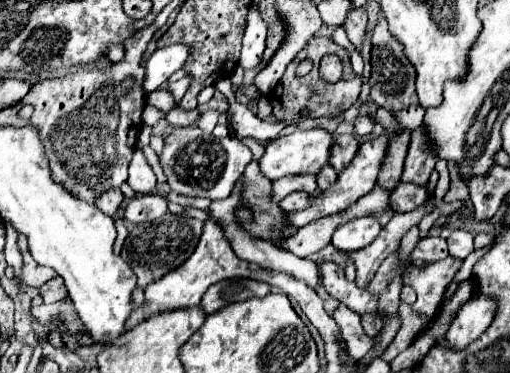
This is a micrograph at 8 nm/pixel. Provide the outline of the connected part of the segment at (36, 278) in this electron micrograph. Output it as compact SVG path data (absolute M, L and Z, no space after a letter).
M19 235L19 249L23 253L23 283L25 285L31 285L31 287L41 287L45 285L49 279L57 277L55 271L51 271L51 267L43 267L39 263L35 263L35 259L31 259L31 253L27 251L27 237L25 235Z

